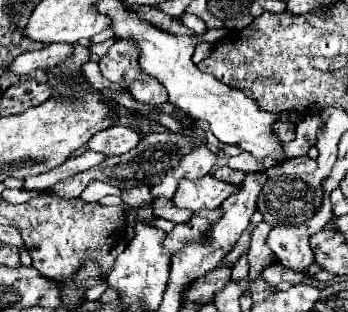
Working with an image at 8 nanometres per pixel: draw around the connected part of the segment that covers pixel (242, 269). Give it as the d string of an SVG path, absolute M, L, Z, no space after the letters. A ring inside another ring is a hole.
M244 253L242 259L238 259L236 265L232 267L232 281L238 281L238 279L248 277L248 271L250 271L250 265L248 265L248 257L246 257L246 253Z

